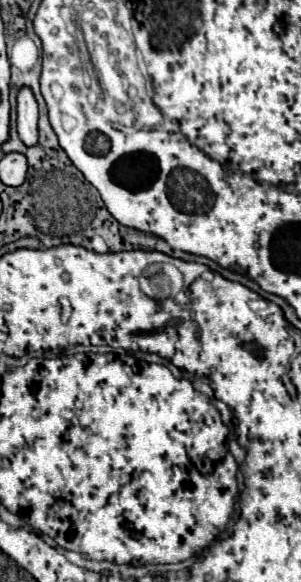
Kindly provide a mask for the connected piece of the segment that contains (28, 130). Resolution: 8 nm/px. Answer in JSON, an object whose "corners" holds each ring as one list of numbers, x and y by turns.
{"corners":[[22,86,18,92,18,134,26,146,38,142,38,104,28,86]]}

